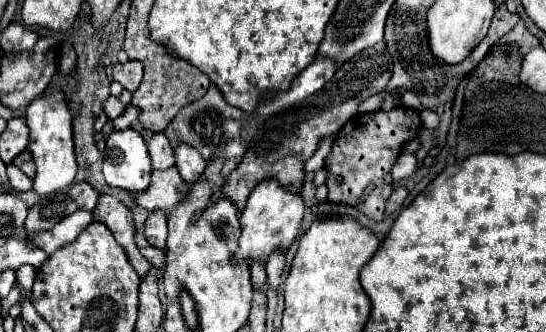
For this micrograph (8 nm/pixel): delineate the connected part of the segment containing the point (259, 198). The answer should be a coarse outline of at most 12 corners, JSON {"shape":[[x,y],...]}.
{"shape":[[273,178],[241,210],[233,258],[267,260],[301,230],[301,194]]}

